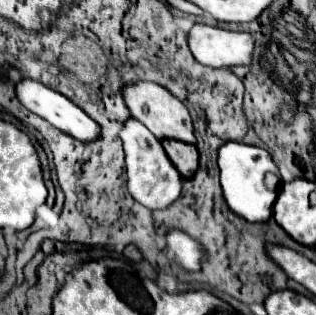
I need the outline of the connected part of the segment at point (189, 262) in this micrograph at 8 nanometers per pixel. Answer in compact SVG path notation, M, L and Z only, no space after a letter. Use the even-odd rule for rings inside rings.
M179 229L169 231L165 237L163 251L173 253L181 269L191 271L191 273L201 271L201 261L205 259L205 251L201 249L201 243L193 239L191 235L187 235L185 231L179 231Z

